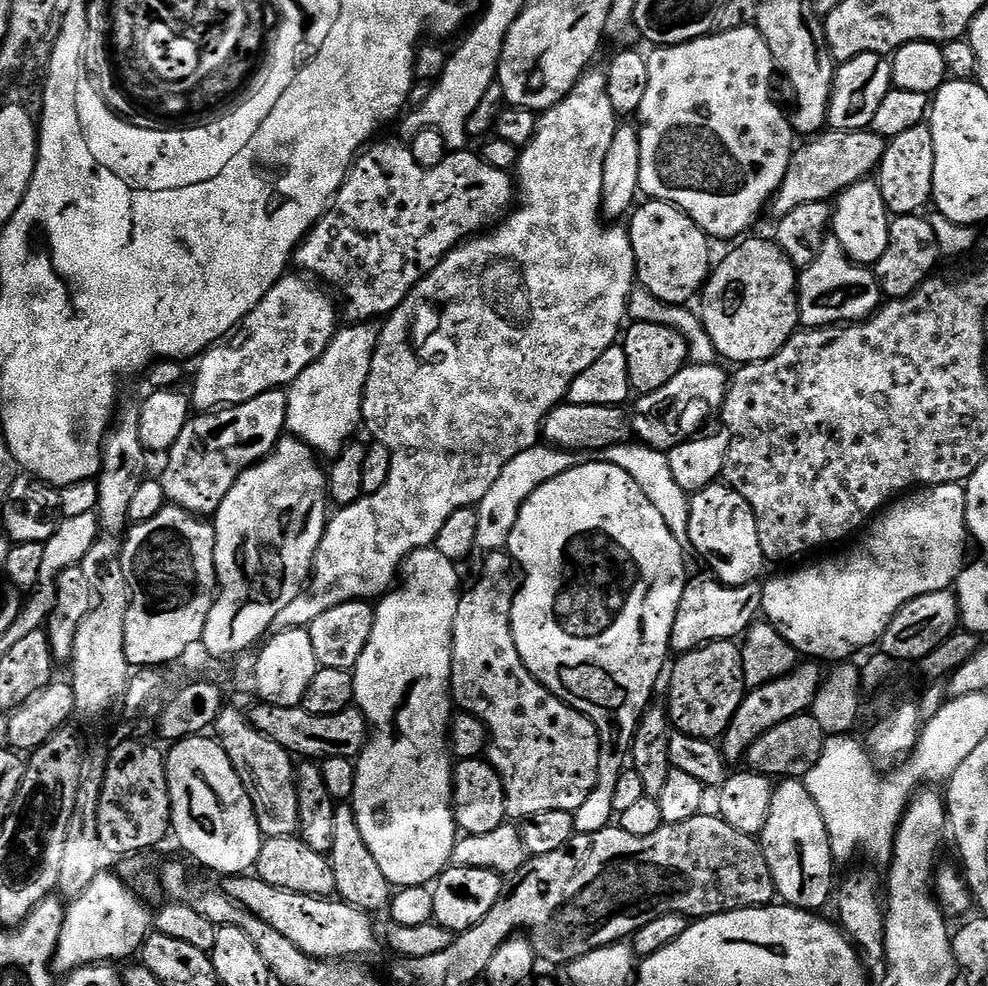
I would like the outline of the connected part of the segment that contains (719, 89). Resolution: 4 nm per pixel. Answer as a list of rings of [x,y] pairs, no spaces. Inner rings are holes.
[[[739,28],[729,32],[713,31],[707,36],[691,40],[685,44],[675,44],[669,48],[659,46],[651,49],[646,59],[649,68],[649,81],[646,83],[645,97],[642,98],[638,111],[638,127],[640,129],[640,145],[642,146],[642,170],[640,171],[640,191],[645,197],[653,200],[661,200],[667,204],[673,204],[675,208],[688,215],[691,220],[709,237],[720,240],[732,240],[743,237],[744,232],[760,216],[760,211],[769,207],[770,201],[776,195],[776,191],[782,186],[786,178],[786,170],[790,166],[790,158],[794,151],[794,133],[791,119],[772,102],[770,86],[772,84],[772,72],[774,65],[770,46],[766,46],[766,38],[762,38],[759,28]]]

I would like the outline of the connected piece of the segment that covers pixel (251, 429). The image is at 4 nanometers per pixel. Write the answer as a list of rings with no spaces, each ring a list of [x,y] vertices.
[[[283,391],[258,394],[250,402],[233,404],[215,412],[193,415],[178,442],[166,453],[164,473],[158,476],[165,501],[193,516],[215,517],[222,498],[246,468],[271,454],[286,432],[287,395]]]

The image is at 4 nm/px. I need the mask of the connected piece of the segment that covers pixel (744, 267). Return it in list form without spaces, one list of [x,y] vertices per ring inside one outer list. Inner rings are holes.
[[[741,239],[735,245],[737,248],[715,265],[702,289],[698,307],[717,357],[725,356],[736,366],[769,360],[798,331],[800,324],[800,312],[796,308],[798,269],[771,239],[748,239]]]

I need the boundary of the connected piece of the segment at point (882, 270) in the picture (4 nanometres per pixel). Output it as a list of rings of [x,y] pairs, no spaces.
[[[924,214],[895,217],[888,226],[888,241],[882,258],[874,265],[876,281],[888,300],[901,300],[914,294],[937,271],[942,240],[936,237],[936,228]]]

